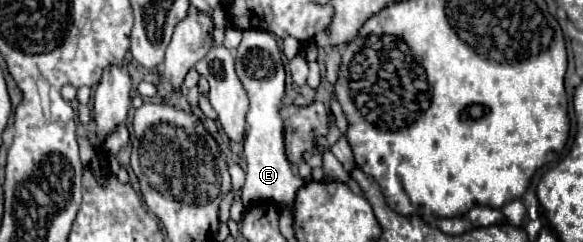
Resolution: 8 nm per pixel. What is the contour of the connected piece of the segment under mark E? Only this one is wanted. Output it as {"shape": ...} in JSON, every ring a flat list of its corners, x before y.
{"shape":[[245,30,243,40,237,48,235,60,237,76,249,96,247,112,247,136,245,136,245,160,247,160,247,182,243,186,243,208,251,208,253,202,293,202,297,190,305,184,303,178,295,176,285,156,283,146,283,120,279,116,279,104,285,92,285,70,281,64,281,52,275,36,265,30]]}

